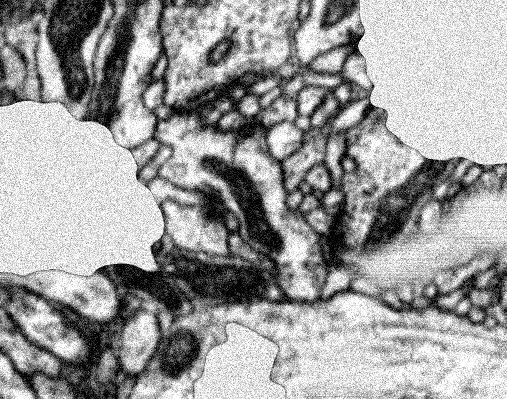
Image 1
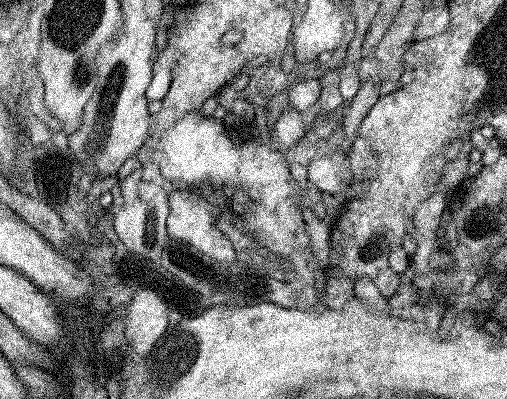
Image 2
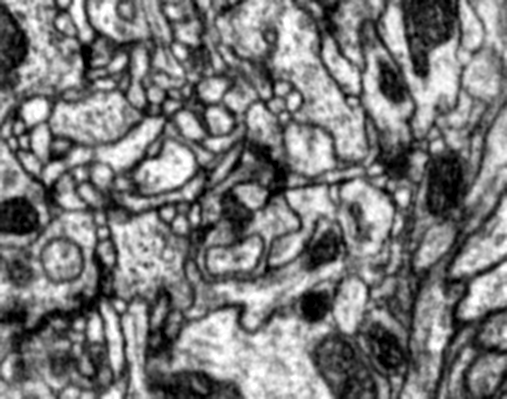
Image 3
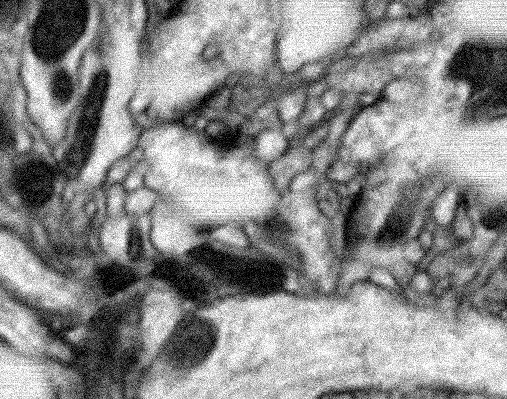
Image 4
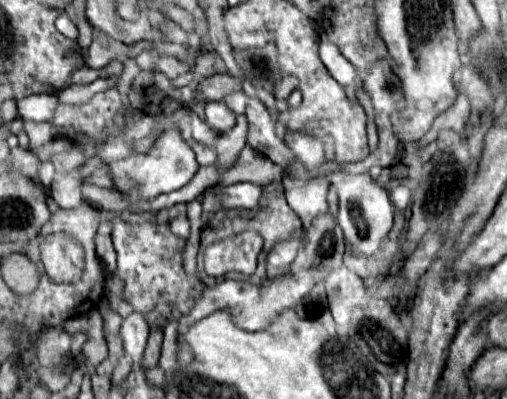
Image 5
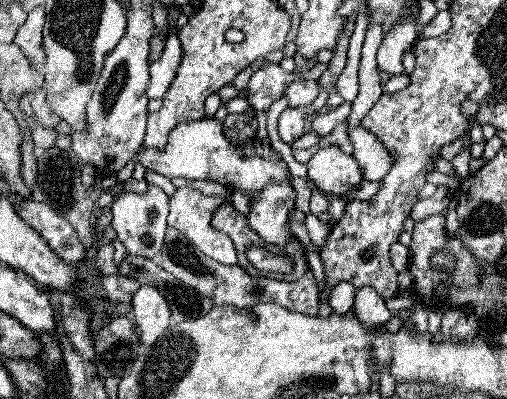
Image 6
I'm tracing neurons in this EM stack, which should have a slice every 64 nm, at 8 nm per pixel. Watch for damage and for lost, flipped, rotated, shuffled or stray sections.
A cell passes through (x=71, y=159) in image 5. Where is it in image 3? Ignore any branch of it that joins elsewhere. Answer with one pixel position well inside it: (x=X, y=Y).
(x=64, y=196)

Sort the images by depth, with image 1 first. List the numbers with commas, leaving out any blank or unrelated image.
1, 4, 2, 6, 3, 5

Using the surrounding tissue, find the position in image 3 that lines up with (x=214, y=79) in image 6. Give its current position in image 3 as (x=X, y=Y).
(x=292, y=79)

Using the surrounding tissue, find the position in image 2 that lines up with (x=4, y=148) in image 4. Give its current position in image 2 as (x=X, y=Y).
(x=20, y=138)

